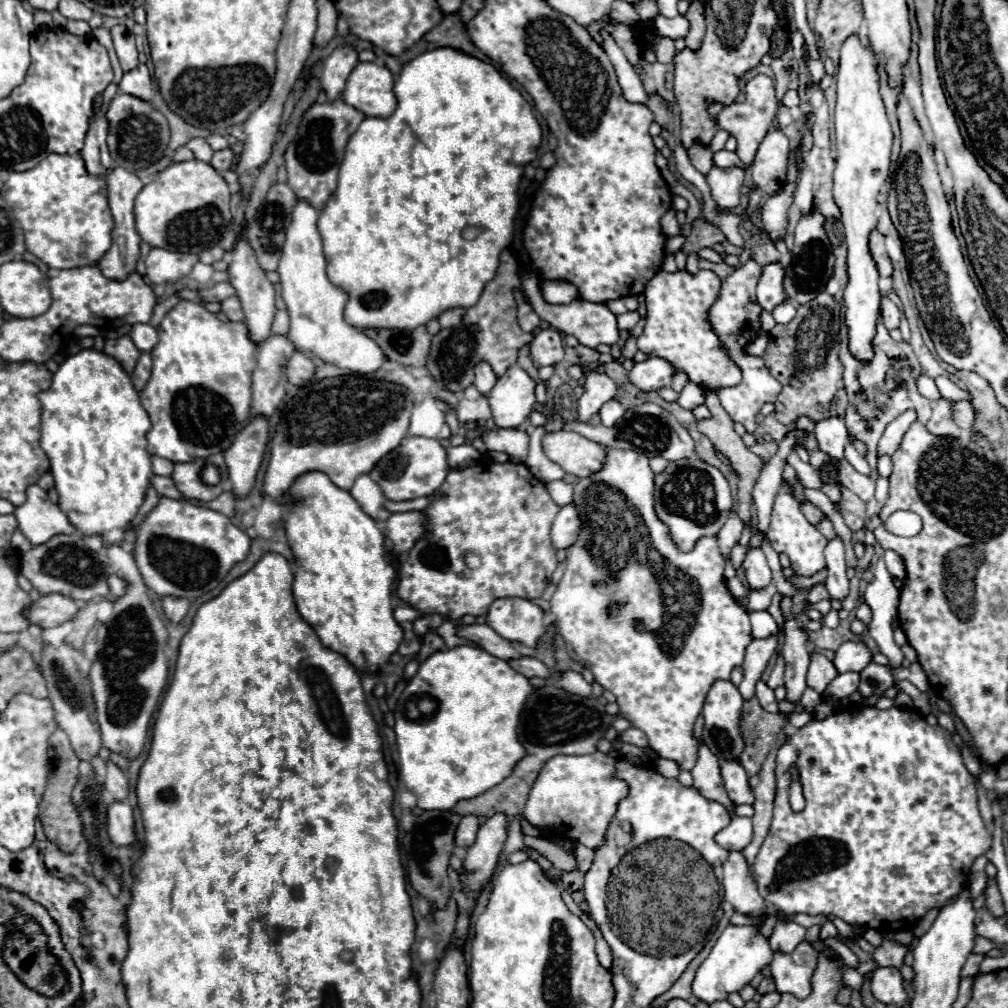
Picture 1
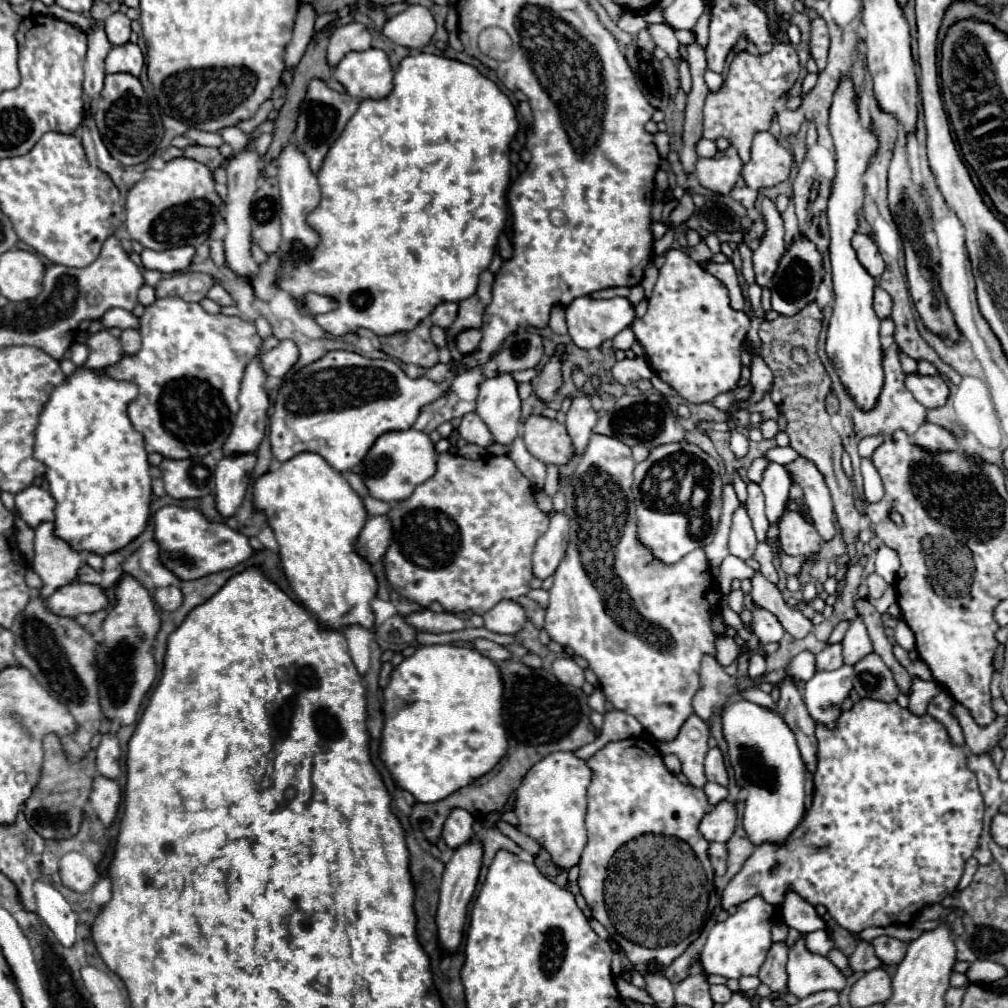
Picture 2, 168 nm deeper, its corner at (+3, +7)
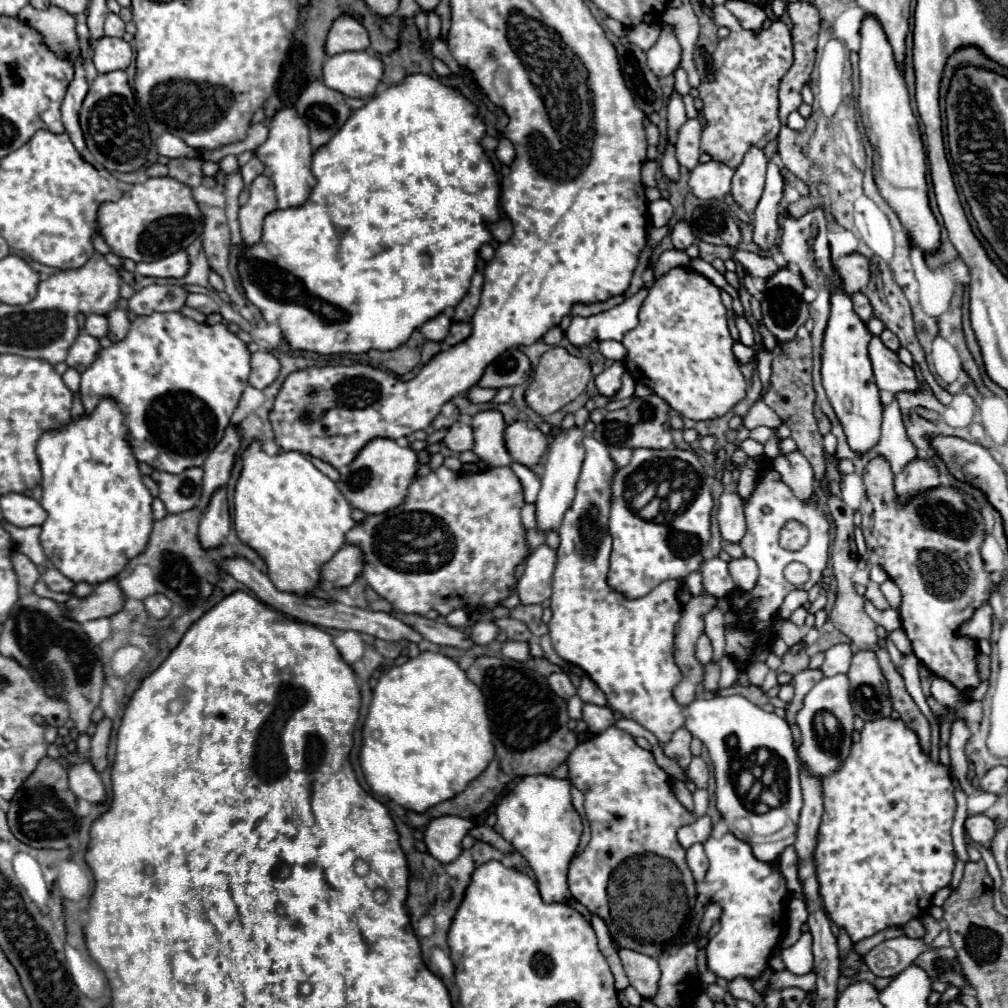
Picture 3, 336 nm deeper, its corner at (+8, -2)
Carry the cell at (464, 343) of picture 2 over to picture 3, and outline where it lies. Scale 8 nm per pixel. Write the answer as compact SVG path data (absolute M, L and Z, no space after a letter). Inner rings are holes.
M454 322L454 324L452 324L452 328L450 328L450 334L448 334L448 336L446 336L446 340L444 340L444 344L446 344L446 346L456 346L456 344L464 342L470 334L472 334L470 324Z

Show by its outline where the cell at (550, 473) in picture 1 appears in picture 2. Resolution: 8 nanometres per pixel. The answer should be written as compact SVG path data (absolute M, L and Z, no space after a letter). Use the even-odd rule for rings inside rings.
M555 465L547 467L547 481L545 481L543 491L547 497L553 497L559 491L559 479L557 479L557 467Z

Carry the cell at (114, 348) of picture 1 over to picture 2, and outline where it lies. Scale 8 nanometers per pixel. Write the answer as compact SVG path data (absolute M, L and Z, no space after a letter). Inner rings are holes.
M101 329L97 333L79 333L79 343L85 341L85 345L89 347L89 357L85 361L87 369L99 371L105 369L113 363L117 363L123 355L123 347L119 343L117 337L113 337L107 329Z

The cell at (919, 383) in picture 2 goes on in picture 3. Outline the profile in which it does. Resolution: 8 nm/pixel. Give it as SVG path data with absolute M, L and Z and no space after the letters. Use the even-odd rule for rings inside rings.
M872 338L870 346L870 360L874 368L874 378L880 390L888 390L892 394L900 392L920 392L922 384L916 378L914 370L904 366L894 352L890 352L880 338Z

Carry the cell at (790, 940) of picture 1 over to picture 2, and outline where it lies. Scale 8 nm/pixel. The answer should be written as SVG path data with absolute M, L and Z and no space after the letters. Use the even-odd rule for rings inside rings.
M775 943L759 971L759 979L771 987L773 993L781 993L785 995L789 989L787 989L787 971L785 971L785 965L787 965L787 947L785 943Z

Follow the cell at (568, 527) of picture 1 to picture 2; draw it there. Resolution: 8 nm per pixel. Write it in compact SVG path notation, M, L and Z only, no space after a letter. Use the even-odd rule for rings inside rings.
M555 513L551 517L547 533L537 541L533 551L533 575L537 579L547 579L559 567L569 541L569 519L565 513Z

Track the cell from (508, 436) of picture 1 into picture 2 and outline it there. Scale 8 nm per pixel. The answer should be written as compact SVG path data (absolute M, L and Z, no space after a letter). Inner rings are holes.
M477 413L463 415L457 431L467 443L475 443L475 445L481 445L481 447L487 447L487 445L493 443L493 437L489 435L489 429L485 427L485 423L481 421L481 417Z

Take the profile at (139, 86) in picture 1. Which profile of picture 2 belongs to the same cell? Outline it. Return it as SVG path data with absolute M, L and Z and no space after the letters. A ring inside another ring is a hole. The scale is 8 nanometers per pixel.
M127 41L125 45L113 45L105 57L107 73L125 71L125 73L139 77L141 69L143 69L143 53L141 53L139 45L131 43L131 41Z

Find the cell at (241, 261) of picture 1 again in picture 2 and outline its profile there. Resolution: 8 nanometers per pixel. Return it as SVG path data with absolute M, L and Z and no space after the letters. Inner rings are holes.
M253 147L243 149L241 153L233 155L233 159L227 165L227 187L229 187L229 195L227 195L227 203L223 209L223 217L227 223L227 235L225 235L225 257L227 257L227 267L233 273L245 275L247 279L251 279L257 273L257 263L251 257L251 203L257 191L257 181L259 181L259 155L255 153Z

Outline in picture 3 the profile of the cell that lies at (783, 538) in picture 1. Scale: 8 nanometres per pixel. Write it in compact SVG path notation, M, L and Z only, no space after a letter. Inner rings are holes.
M790 520L782 526L782 530L780 530L780 546L782 548L796 552L796 550L804 548L806 542L808 542L808 530L800 522Z

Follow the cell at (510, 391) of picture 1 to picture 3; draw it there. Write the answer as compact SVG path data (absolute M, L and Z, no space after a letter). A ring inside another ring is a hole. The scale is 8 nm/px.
M482 410L472 418L474 452L490 466L508 466L512 458L504 444L506 422L500 410Z

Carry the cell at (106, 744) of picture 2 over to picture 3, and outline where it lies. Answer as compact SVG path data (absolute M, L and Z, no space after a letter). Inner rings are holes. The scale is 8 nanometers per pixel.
M104 718L102 722L96 724L96 734L92 736L92 746L90 746L90 764L102 772L108 766L106 754L108 754L108 742L110 742L110 730L112 722Z

